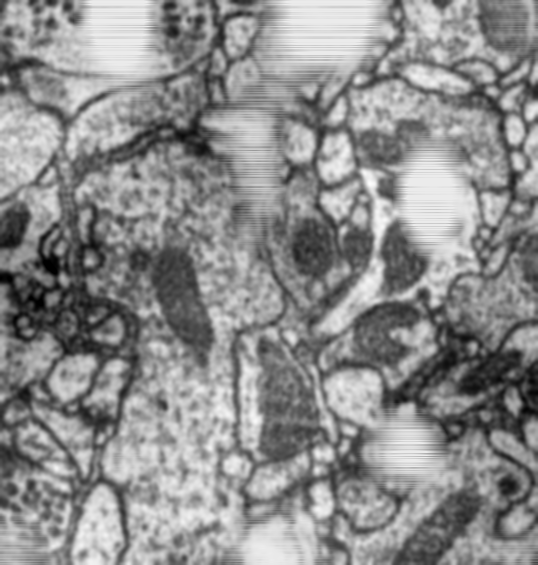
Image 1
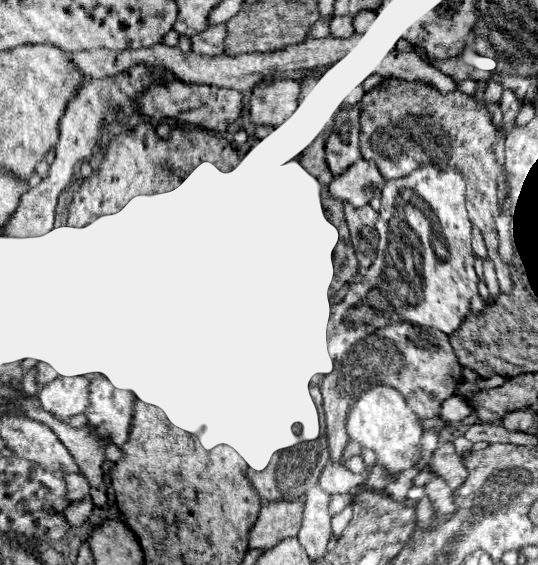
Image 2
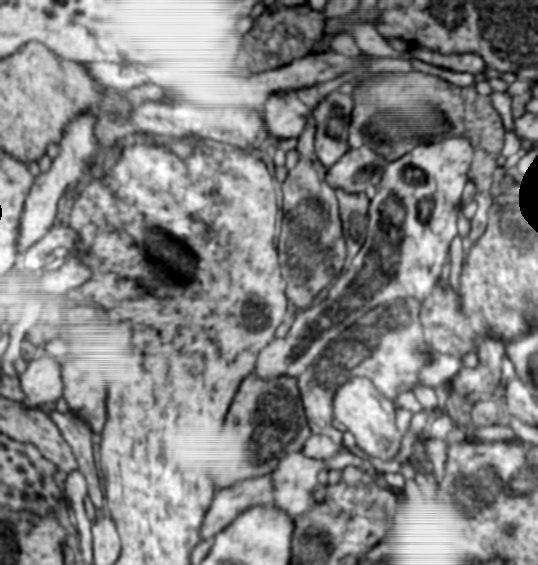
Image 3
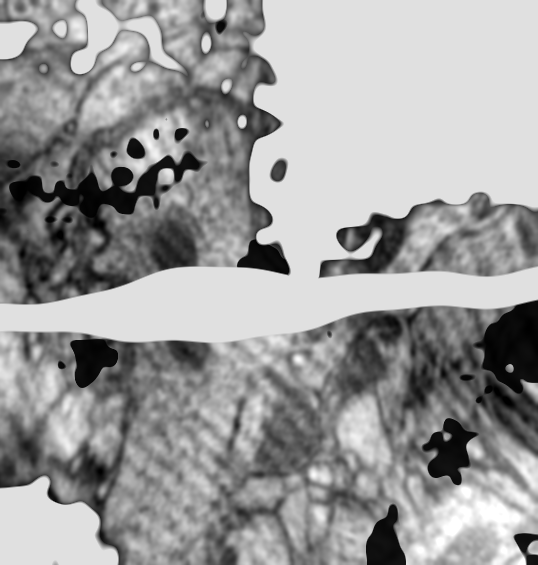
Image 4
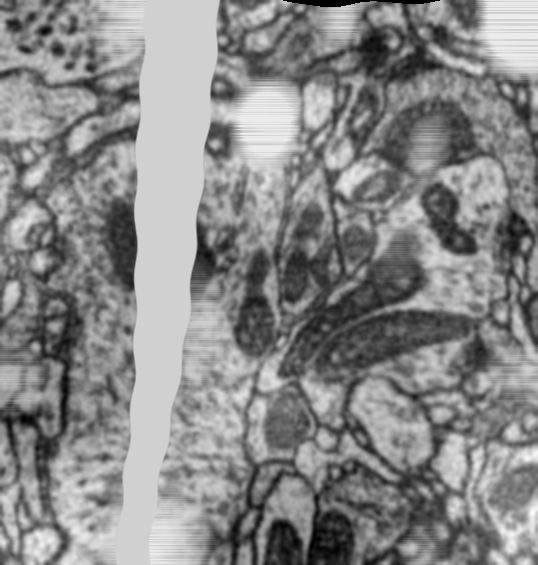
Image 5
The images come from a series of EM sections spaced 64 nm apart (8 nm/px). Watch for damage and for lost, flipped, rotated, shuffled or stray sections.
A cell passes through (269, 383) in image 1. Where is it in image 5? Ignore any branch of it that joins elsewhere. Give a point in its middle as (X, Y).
(275, 423)

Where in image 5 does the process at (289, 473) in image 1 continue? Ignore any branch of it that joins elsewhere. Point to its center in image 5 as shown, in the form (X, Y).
(265, 479)

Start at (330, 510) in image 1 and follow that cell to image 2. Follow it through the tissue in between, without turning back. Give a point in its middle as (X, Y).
(342, 520)

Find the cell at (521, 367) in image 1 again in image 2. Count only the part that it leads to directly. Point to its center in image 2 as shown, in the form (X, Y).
(519, 394)

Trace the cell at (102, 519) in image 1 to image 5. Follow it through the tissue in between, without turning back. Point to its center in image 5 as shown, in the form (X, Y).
(38, 547)

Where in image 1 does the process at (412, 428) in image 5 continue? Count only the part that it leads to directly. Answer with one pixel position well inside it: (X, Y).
(356, 395)

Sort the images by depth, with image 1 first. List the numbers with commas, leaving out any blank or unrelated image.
1, 4, 2, 3, 5

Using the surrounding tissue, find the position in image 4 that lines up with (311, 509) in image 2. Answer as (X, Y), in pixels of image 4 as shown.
(292, 489)

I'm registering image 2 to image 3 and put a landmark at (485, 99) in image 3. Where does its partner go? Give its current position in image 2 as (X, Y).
(481, 110)

